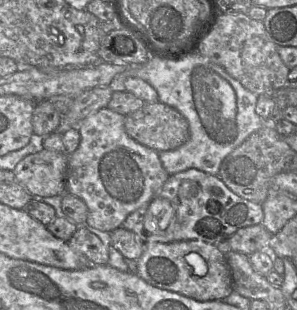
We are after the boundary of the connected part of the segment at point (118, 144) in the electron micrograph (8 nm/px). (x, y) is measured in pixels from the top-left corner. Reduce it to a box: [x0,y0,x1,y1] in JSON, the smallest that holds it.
[66,107,170,233]

